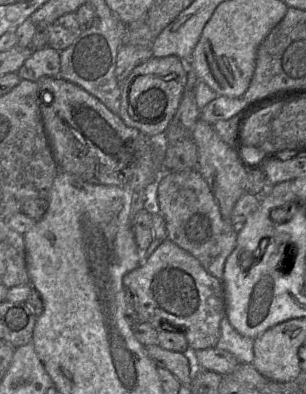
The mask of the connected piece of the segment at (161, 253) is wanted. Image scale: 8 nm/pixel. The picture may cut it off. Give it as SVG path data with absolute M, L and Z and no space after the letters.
M170 240L162 241L145 263L123 276L122 283L133 297L138 322L149 324L157 332L181 331L187 340L189 352L215 347L219 328L225 316L225 300L222 281L209 274L200 262L186 250Z

